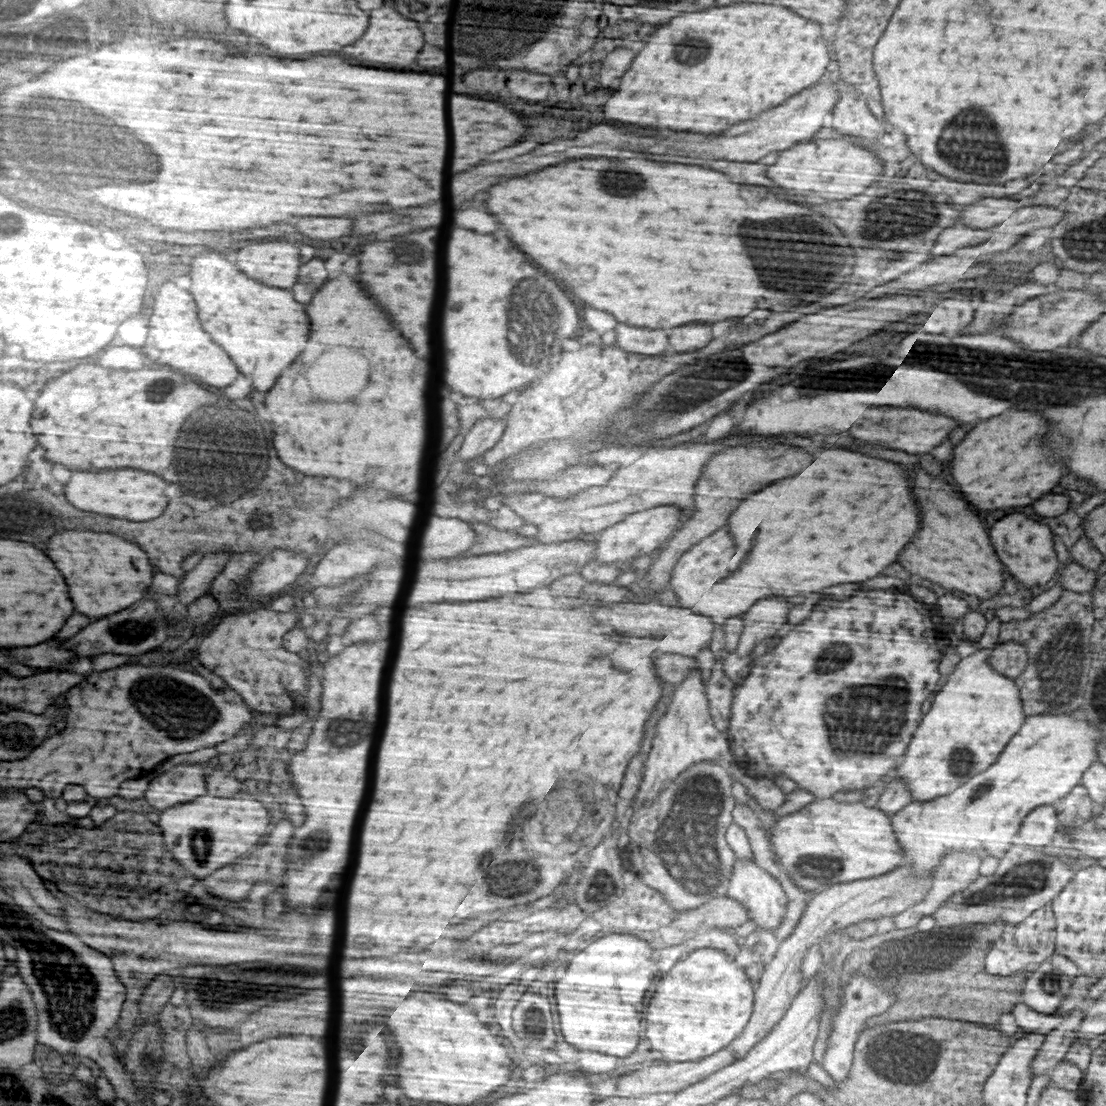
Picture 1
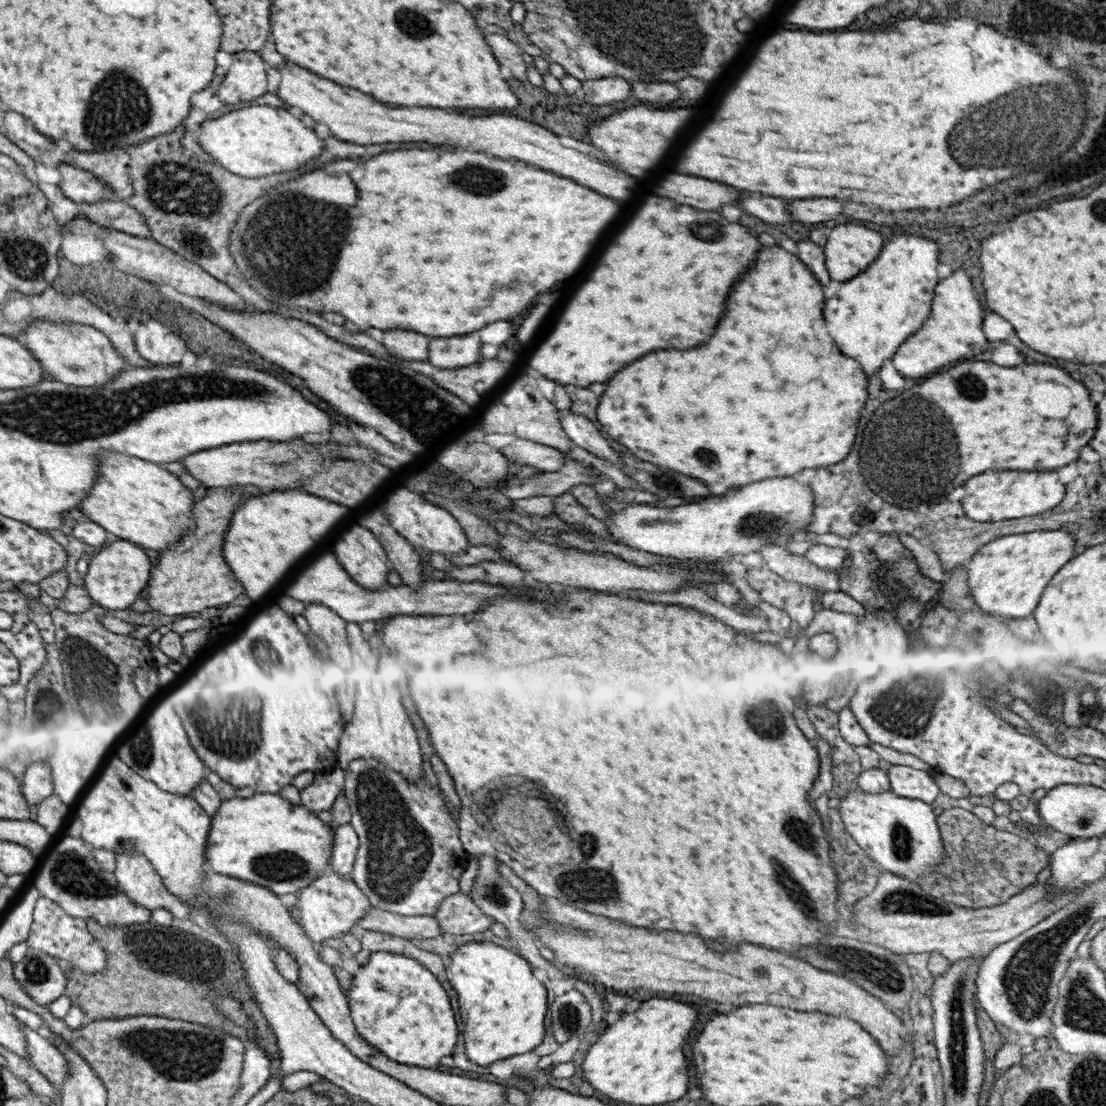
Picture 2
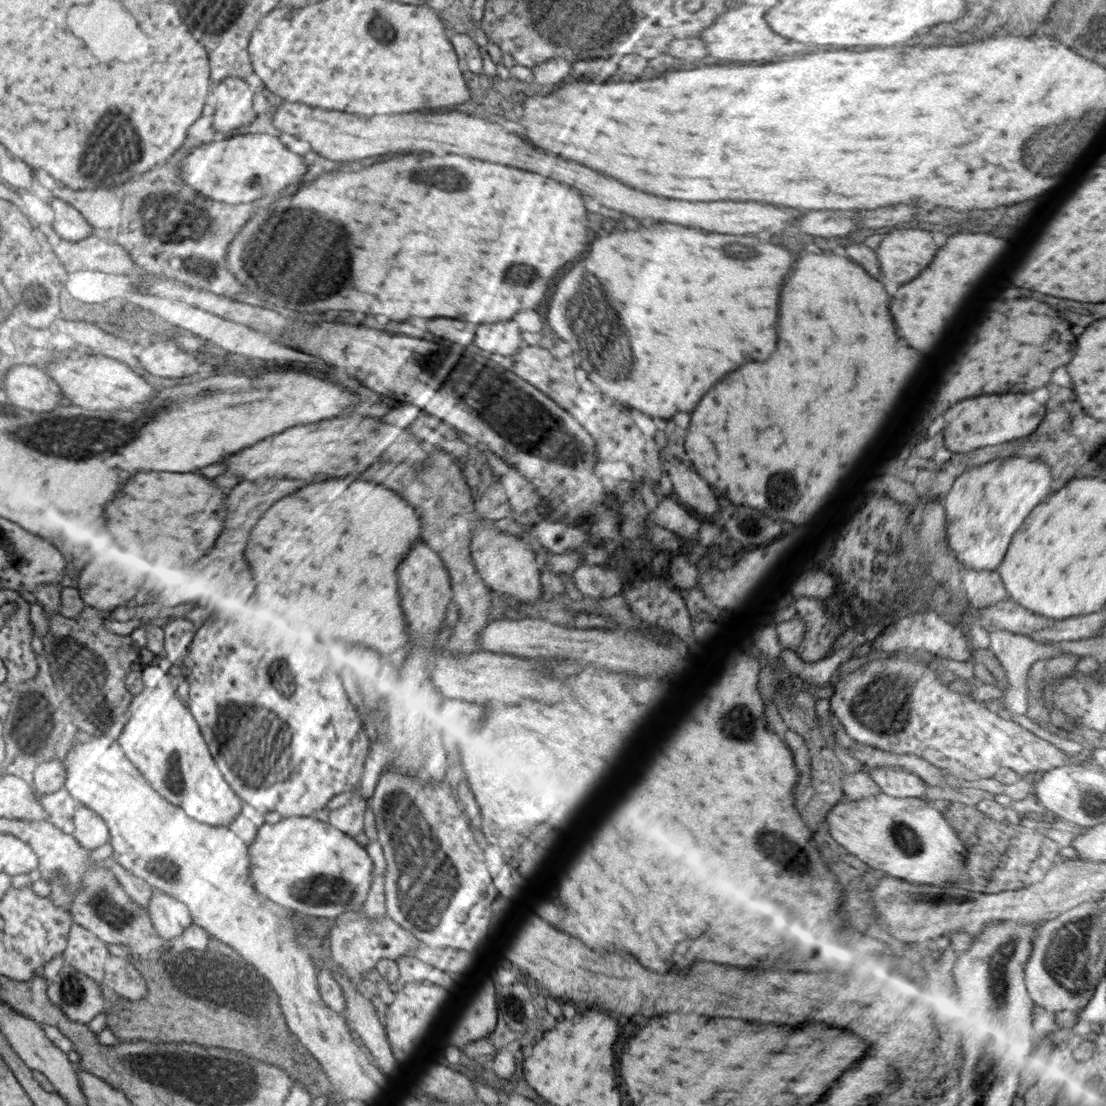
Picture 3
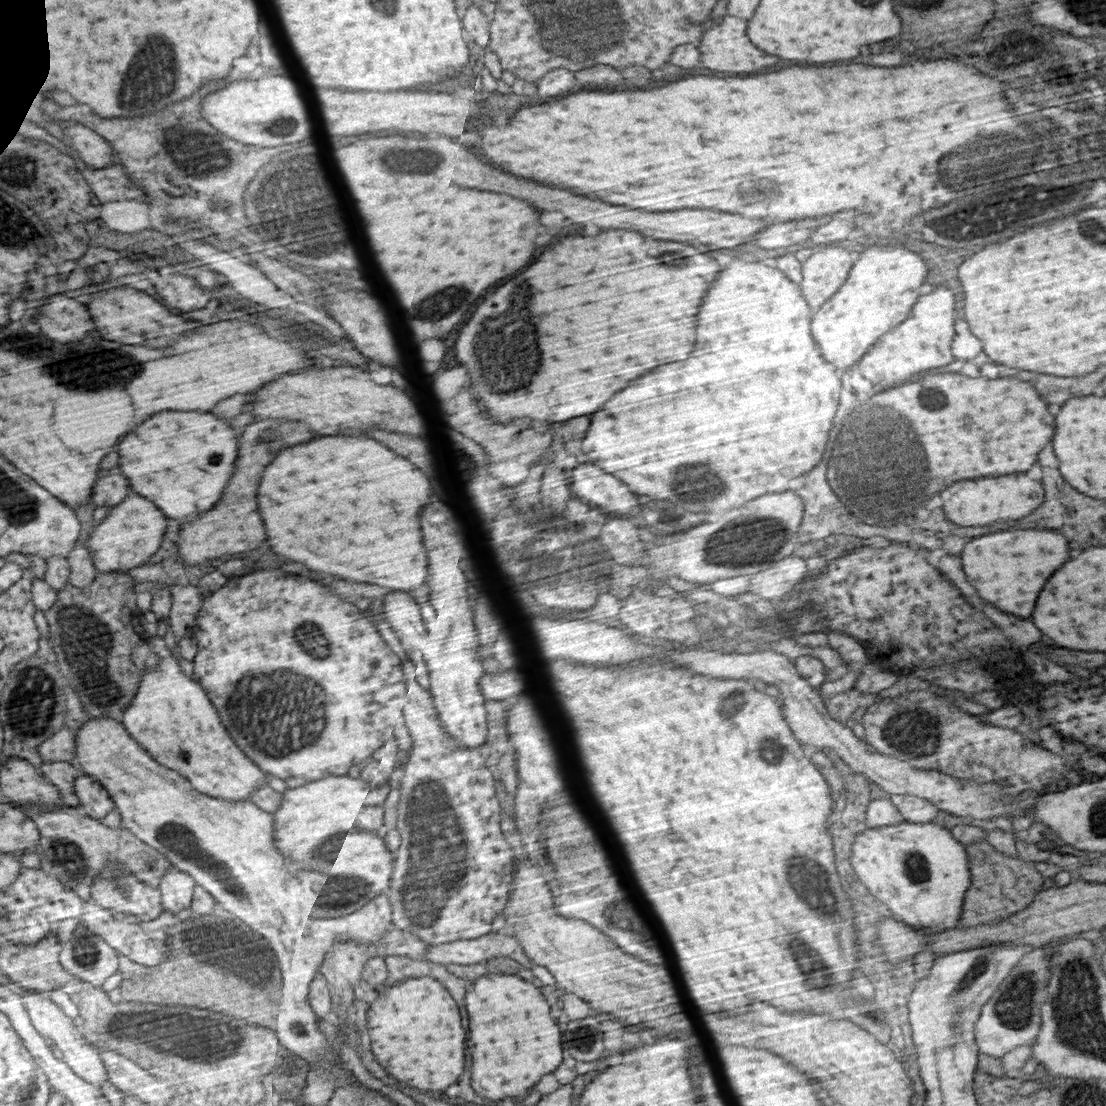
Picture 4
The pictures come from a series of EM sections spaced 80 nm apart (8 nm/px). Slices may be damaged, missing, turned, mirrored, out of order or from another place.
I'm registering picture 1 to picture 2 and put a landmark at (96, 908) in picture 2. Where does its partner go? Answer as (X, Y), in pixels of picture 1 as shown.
(991, 915)

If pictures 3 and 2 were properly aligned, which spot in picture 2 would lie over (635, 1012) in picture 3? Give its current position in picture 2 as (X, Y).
(703, 999)

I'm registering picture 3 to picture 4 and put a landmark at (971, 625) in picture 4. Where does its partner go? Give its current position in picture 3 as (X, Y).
(946, 580)

